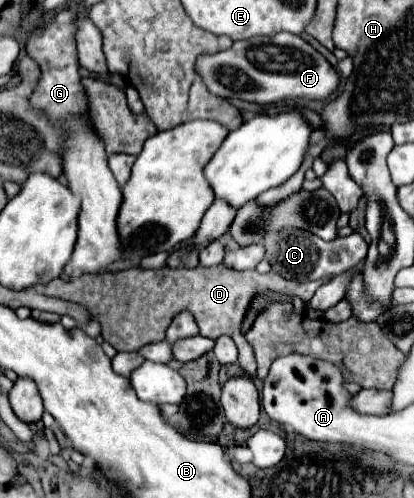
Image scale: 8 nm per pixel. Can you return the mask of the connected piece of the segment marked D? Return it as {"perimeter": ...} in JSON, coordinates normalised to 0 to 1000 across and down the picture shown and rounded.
{"perimeter":[[[394,536],[394,540],[302,540],[287,548],[258,548],[244,556],[220,556],[220,552],[196,552],[181,556],[171,564],[152,564],[152,560],[128,560],[109,572],[85,572],[85,580],[94,588],[109,588],[118,596],[147,596],[147,600],[167,600],[181,608],[205,612],[220,629],[225,641],[244,645],[244,677],[268,689],[283,705],[331,705],[336,697],[355,693],[355,689],[374,689],[399,681],[399,665],[418,641],[423,629],[457,620],[471,641],[476,653],[486,661],[486,673],[505,677],[505,681],[524,681],[529,673],[553,673],[572,701],[577,701],[577,733],[587,737],[587,745],[606,757],[621,753],[621,729],[616,729],[616,713],[611,713],[611,697],[597,689],[597,681],[582,669],[582,645],[592,637],[592,624],[601,616],[601,604],[611,600],[611,592],[621,584],[674,584],[688,592],[717,592],[732,604],[746,604],[761,588],[766,576],[775,576],[790,560],[771,560],[771,564],[746,564],[746,568],[708,568],[708,564],[688,564],[679,552],[669,548],[621,548],[621,544],[568,544],[568,540],[539,540],[539,536],[476,536],[476,540],[413,540],[413,536]]]}

